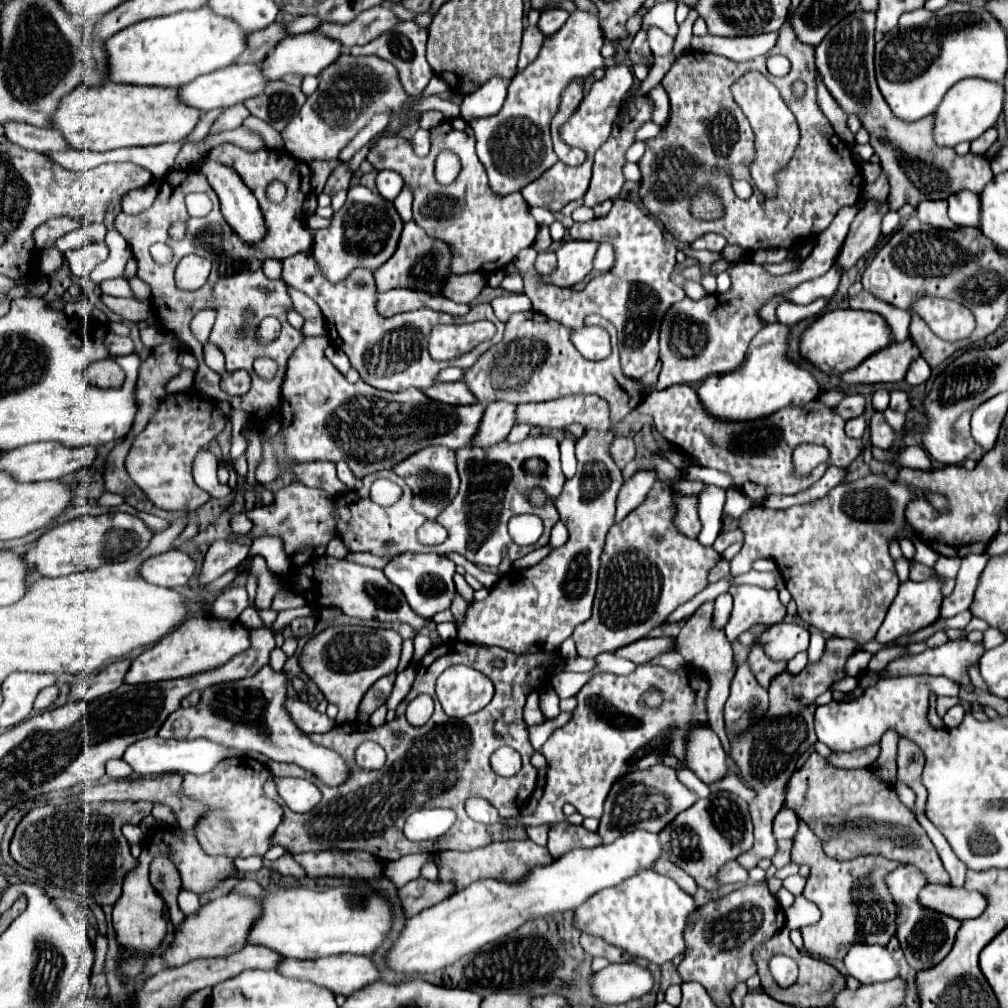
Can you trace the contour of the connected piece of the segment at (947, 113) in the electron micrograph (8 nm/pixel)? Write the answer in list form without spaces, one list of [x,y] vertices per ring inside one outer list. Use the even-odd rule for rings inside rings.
[[[964,78],[956,82],[942,104],[936,110],[936,126],[934,140],[940,146],[956,146],[958,142],[972,142],[982,136],[988,128],[996,126],[998,116],[1004,110],[1004,86],[998,82],[990,82],[984,78]]]

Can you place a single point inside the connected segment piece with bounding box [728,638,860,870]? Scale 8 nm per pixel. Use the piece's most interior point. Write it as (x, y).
(766, 754)

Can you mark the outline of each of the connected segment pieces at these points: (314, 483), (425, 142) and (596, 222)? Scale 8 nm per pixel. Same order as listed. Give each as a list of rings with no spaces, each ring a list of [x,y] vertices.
[[[310,462],[310,464],[298,464],[294,468],[296,476],[302,484],[310,488],[322,488],[330,496],[338,498],[344,492],[348,492],[346,484],[342,484],[336,476],[336,464],[334,462]]]
[[[418,130],[418,132],[412,136],[410,142],[412,142],[414,154],[424,156],[424,154],[430,150],[430,132],[428,132],[428,130]]]
[[[616,198],[612,210],[602,216],[570,228],[572,240],[590,240],[590,242],[610,242],[614,248],[614,266],[600,278],[594,278],[586,284],[584,290],[576,292],[574,288],[558,288],[554,284],[544,284],[534,270],[536,250],[528,248],[518,254],[514,266],[520,270],[524,280],[524,292],[532,300],[534,310],[548,316],[550,320],[560,322],[562,326],[576,330],[588,314],[600,314],[608,318],[618,330],[620,360],[624,370],[652,370],[658,362],[660,344],[660,324],[676,302],[686,298],[686,292],[670,282],[670,274],[676,264],[676,244],[666,240],[660,222],[644,212],[638,204],[630,200]]]

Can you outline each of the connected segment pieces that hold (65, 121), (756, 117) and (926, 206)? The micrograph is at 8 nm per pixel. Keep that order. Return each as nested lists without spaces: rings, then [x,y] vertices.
[[[104,82],[94,88],[78,86],[62,98],[54,114],[56,130],[64,134],[68,144],[78,150],[104,152],[124,146],[152,146],[184,140],[200,120],[194,106],[178,102],[178,88],[134,86]]]
[[[746,72],[734,86],[732,86],[734,100],[744,110],[746,118],[752,124],[752,130],[756,134],[754,142],[754,160],[750,164],[750,174],[756,184],[756,188],[762,192],[764,198],[774,200],[778,192],[778,180],[776,176],[788,166],[790,156],[794,156],[794,150],[798,146],[798,122],[790,108],[784,104],[782,96],[778,94],[778,88],[774,88],[760,72]]]
[[[926,200],[926,202],[920,202],[918,208],[916,208],[916,216],[920,218],[920,222],[926,222],[926,224],[932,224],[936,228],[958,228],[946,214],[948,206],[946,206],[946,200]]]

